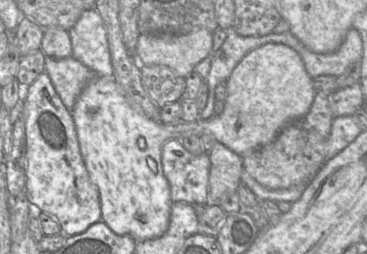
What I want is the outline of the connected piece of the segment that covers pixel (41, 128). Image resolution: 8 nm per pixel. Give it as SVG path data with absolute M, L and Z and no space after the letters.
M46 71L27 88L24 120L28 201L58 221L60 234L73 236L83 233L101 220L99 192L81 156L72 113L62 103Z

